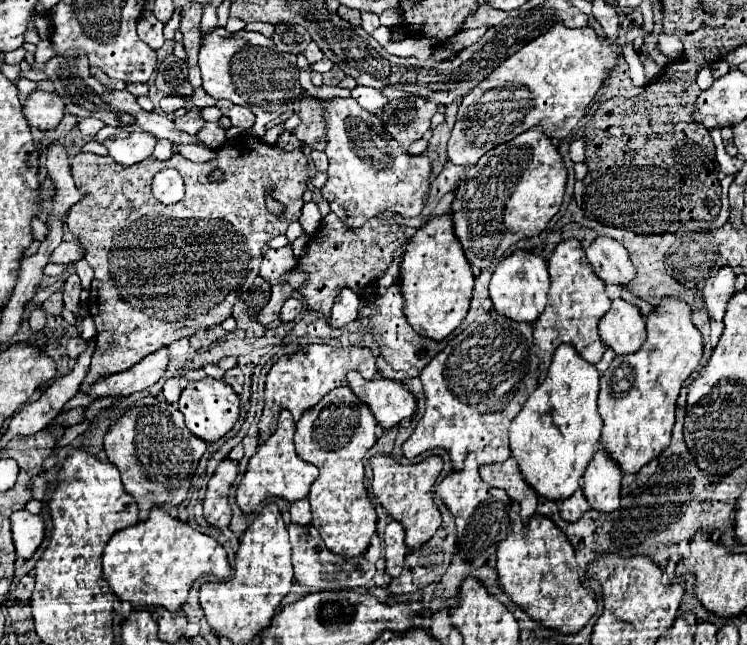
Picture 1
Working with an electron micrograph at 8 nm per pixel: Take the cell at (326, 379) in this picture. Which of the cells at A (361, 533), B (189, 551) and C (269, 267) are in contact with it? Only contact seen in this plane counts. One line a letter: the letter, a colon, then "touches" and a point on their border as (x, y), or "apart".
A: touches (318, 401)
B: apart
C: apart

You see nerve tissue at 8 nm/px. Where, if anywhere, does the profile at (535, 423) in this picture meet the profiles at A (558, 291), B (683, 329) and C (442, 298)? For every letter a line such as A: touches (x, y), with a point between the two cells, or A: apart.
A: touches (575, 351)
B: touches (597, 410)
C: apart

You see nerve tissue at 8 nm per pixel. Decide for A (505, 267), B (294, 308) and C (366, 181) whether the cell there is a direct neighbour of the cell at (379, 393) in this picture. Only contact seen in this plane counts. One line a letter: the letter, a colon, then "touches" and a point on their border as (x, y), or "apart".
A: apart
B: apart
C: apart

